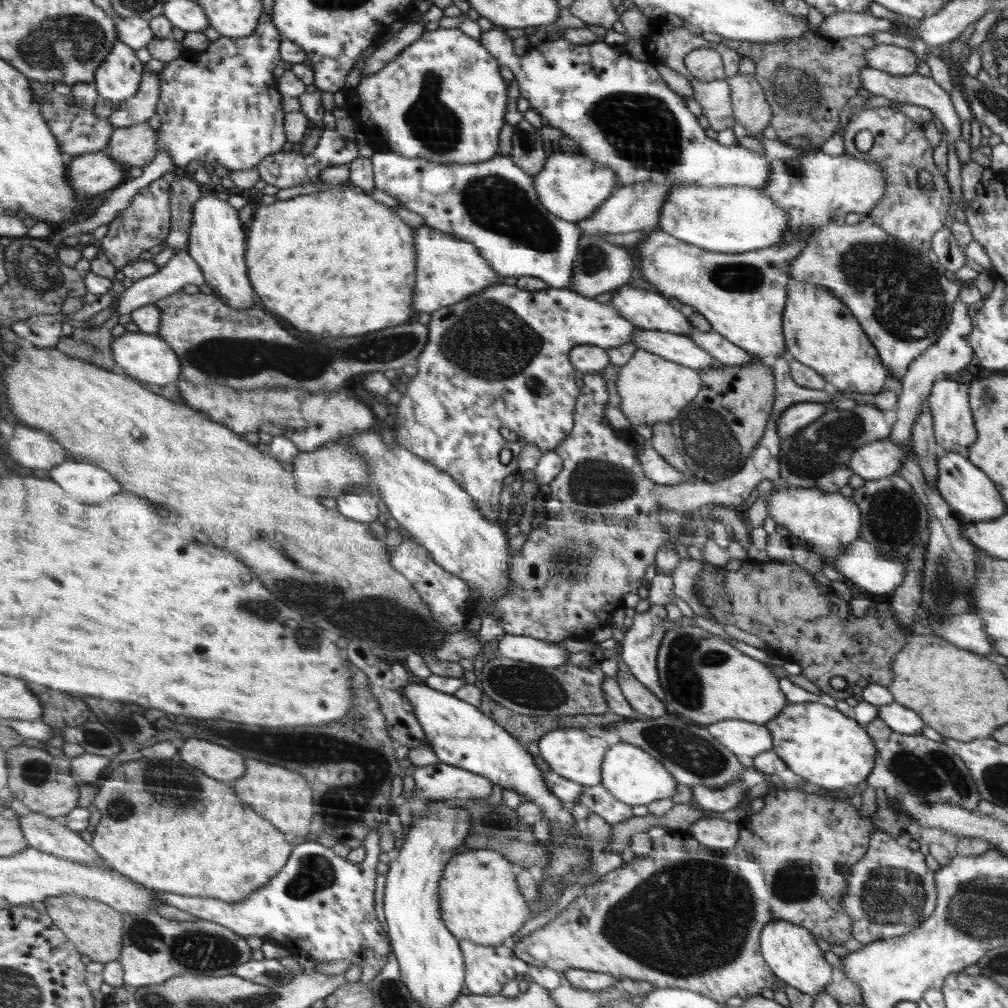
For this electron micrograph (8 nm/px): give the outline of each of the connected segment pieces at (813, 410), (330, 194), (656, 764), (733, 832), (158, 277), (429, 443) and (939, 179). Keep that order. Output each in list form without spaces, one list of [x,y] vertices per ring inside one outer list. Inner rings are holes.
[[[800,402],[792,404],[780,414],[779,422],[776,422],[776,429],[779,429],[776,435],[779,435],[782,440],[815,422],[826,412],[828,411],[822,403]]]
[[[340,185],[329,188],[325,192],[299,195],[288,200],[277,200],[274,204],[262,205],[254,208],[253,217],[248,228],[247,265],[251,283],[260,298],[260,306],[268,308],[268,312],[276,312],[276,316],[282,316],[282,320],[288,320],[300,336],[316,336],[316,338],[332,338],[332,336],[360,336],[366,332],[382,330],[386,326],[396,324],[408,324],[416,322],[418,314],[412,310],[412,292],[414,292],[415,260],[414,227],[404,223],[392,208],[379,204],[366,194],[363,189],[356,186]]]
[[[616,743],[612,745],[612,752],[608,752],[608,760],[604,760],[604,784],[601,785],[614,798],[632,806],[672,798],[677,784],[666,765],[638,745]]]
[[[710,816],[697,820],[687,830],[689,836],[713,848],[734,848],[738,840],[737,821],[728,822],[721,817]]]
[[[191,251],[178,252],[160,272],[130,283],[121,295],[116,311],[131,314],[147,304],[155,304],[158,299],[182,291],[188,284],[200,286],[205,283],[204,269],[196,262]]]
[[[498,282],[492,287],[479,292],[478,295],[467,296],[463,302],[453,304],[450,307],[442,307],[438,311],[430,313],[429,342],[419,354],[417,361],[418,372],[415,376],[406,379],[406,392],[400,397],[400,402],[392,408],[391,429],[395,440],[402,448],[413,452],[415,456],[422,458],[442,469],[452,476],[474,499],[483,516],[496,520],[500,518],[500,492],[502,492],[502,480],[514,473],[519,466],[518,456],[526,445],[536,445],[542,452],[554,451],[574,430],[575,408],[582,389],[576,385],[575,365],[571,363],[570,352],[575,347],[583,345],[598,345],[602,348],[614,348],[623,344],[634,344],[634,338],[639,328],[634,321],[624,317],[612,304],[600,303],[594,297],[586,297],[580,293],[572,292],[570,288],[550,287],[544,291],[529,291],[519,289],[516,285],[508,285]],[[510,450],[512,460],[508,464],[500,462],[500,452]]]
[[[874,107],[856,113],[845,126],[843,136],[844,152],[850,156],[860,156],[864,160],[876,160],[886,169],[887,194],[878,202],[878,206],[868,215],[875,224],[880,225],[892,236],[915,246],[927,253],[931,249],[931,240],[946,220],[950,190],[948,181],[932,160],[932,146],[924,136],[924,127],[894,107]],[[860,130],[868,130],[874,136],[874,143],[869,151],[856,149],[854,136]],[[927,170],[934,176],[934,192],[924,192],[918,185],[918,173]]]

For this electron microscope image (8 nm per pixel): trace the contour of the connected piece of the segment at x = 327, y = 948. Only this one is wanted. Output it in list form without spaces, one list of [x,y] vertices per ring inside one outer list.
[[[374,829],[366,845],[366,858],[361,863],[354,864],[347,858],[340,857],[332,851],[332,847],[324,846],[320,842],[302,842],[296,848],[283,866],[282,871],[270,881],[266,887],[260,888],[256,893],[247,896],[242,903],[226,903],[219,899],[204,896],[182,896],[172,892],[160,891],[164,896],[166,905],[180,908],[190,912],[200,919],[220,924],[232,929],[236,935],[244,939],[250,936],[286,946],[294,946],[299,952],[306,952],[317,962],[330,962],[334,960],[350,960],[351,964],[358,964],[361,972],[361,982],[370,982],[383,970],[391,951],[390,940],[387,933],[380,926],[375,914],[375,883],[376,864],[380,856],[379,830]]]

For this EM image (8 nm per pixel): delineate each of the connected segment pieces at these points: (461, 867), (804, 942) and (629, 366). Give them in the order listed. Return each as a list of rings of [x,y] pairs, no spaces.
[[[471,849],[456,854],[446,866],[444,878],[439,884],[439,894],[443,921],[458,940],[470,940],[475,944],[496,947],[518,934],[518,930],[529,919],[529,905],[516,883],[516,867],[501,853],[490,849]]]
[[[782,920],[769,923],[763,928],[760,949],[774,975],[800,992],[816,996],[824,991],[824,987],[832,980],[832,965],[828,964],[822,950],[816,946],[809,930],[800,925]]]
[[[637,349],[623,364],[617,375],[616,392],[620,396],[620,411],[637,431],[656,423],[669,423],[702,391],[702,375],[695,368],[668,360],[658,353]]]

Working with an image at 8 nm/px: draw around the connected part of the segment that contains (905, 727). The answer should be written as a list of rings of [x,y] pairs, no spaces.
[[[894,701],[890,704],[878,707],[878,718],[881,718],[893,730],[900,734],[921,734],[924,722],[920,716]]]

